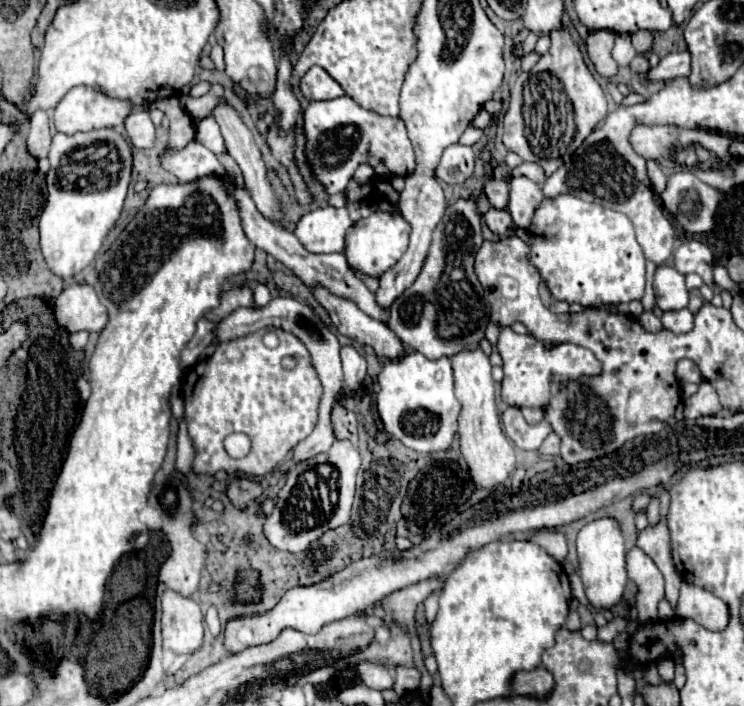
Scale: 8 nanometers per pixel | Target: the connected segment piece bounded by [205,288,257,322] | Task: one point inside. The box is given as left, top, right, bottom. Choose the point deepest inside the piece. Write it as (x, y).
(241, 297)

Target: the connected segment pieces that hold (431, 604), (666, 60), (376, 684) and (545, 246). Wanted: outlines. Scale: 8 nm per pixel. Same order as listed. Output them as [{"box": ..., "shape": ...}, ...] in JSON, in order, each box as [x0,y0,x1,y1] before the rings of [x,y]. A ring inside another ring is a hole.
[{"box":[424,594,438,622],"shape":[[[430,594],[426,600],[424,600],[424,606],[426,606],[426,620],[432,622],[436,612],[438,612],[438,594]]]},{"box":[644,52,690,82],"shape":[[[680,52],[680,54],[668,54],[660,58],[656,66],[652,66],[644,78],[646,82],[666,82],[676,76],[688,76],[690,74],[690,54]]]},{"box":[356,660,394,690],"shape":[[[360,660],[356,664],[356,670],[368,688],[384,690],[384,688],[392,688],[392,684],[394,684],[394,674],[386,666],[380,666],[380,664],[374,664],[368,660]]]},{"box":[528,196,646,306],"shape":[[[556,196],[552,200],[544,198],[540,208],[536,208],[532,224],[528,228],[530,236],[530,262],[538,268],[542,280],[546,282],[554,300],[562,302],[578,302],[582,306],[598,306],[598,304],[618,304],[642,300],[644,284],[646,284],[646,258],[642,254],[640,244],[636,242],[632,222],[622,212],[610,210],[600,204],[592,204],[580,200],[578,196]]]}]

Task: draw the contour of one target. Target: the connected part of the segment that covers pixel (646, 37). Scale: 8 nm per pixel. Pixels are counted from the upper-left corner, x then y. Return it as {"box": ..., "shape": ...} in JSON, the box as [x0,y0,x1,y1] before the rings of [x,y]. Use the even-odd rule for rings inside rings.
{"box":[632,30,652,54],"shape":[[[642,30],[632,32],[632,44],[634,44],[634,48],[636,48],[638,54],[644,54],[650,48],[650,42],[652,42],[650,32],[642,32]]]}

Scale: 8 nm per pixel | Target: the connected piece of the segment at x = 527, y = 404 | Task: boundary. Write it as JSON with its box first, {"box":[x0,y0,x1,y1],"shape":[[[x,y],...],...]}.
{"box":[496,328,602,410],"shape":[[[504,328],[500,332],[496,348],[504,362],[504,378],[502,378],[500,396],[506,404],[518,406],[518,408],[546,410],[552,396],[556,396],[556,392],[562,392],[570,382],[578,380],[580,376],[596,378],[602,372],[600,360],[586,348],[580,348],[574,344],[546,346],[542,340],[536,340],[532,334],[522,336],[512,332],[510,328]]]}

